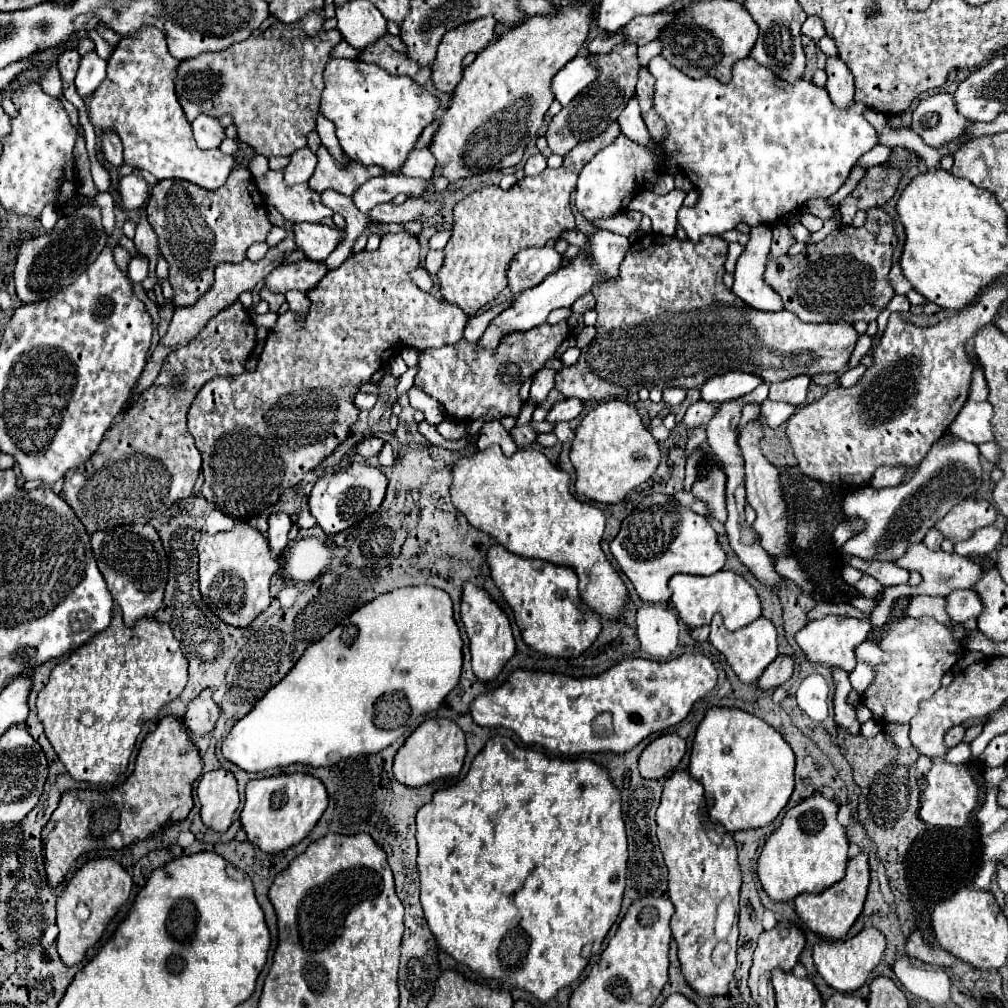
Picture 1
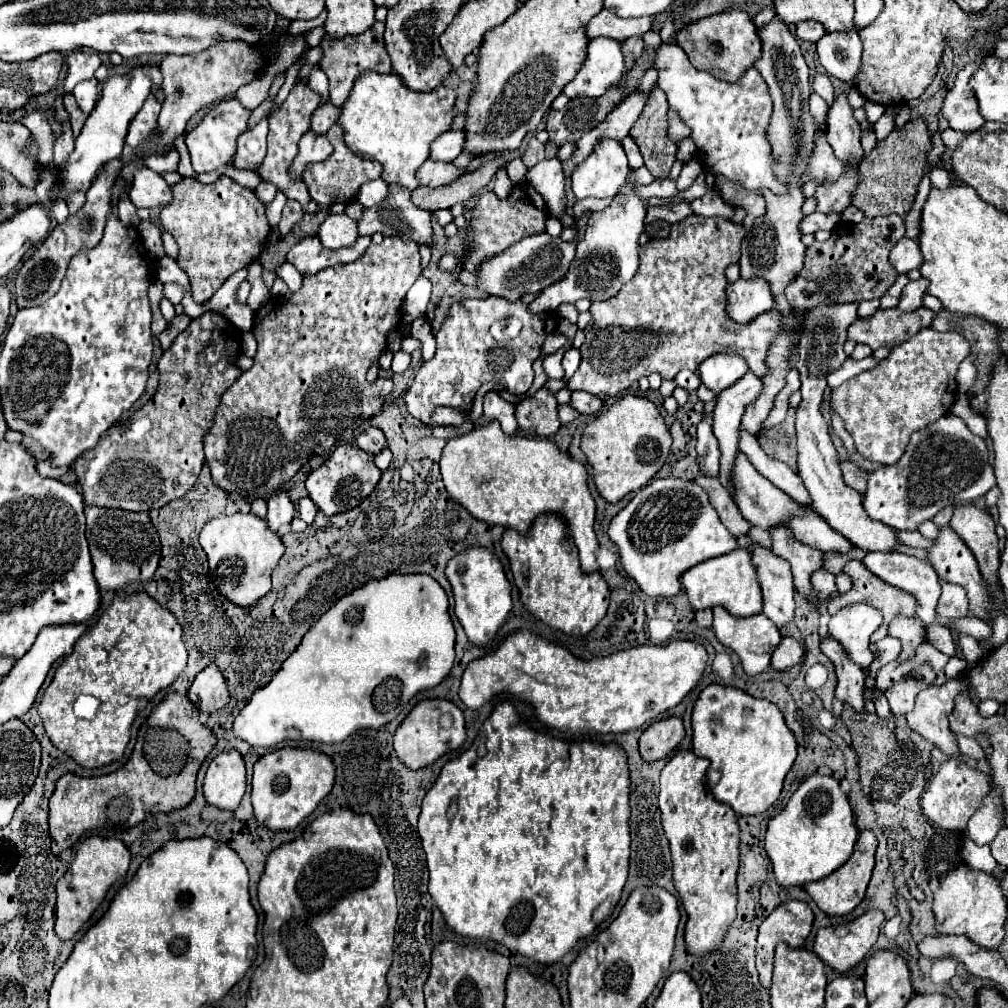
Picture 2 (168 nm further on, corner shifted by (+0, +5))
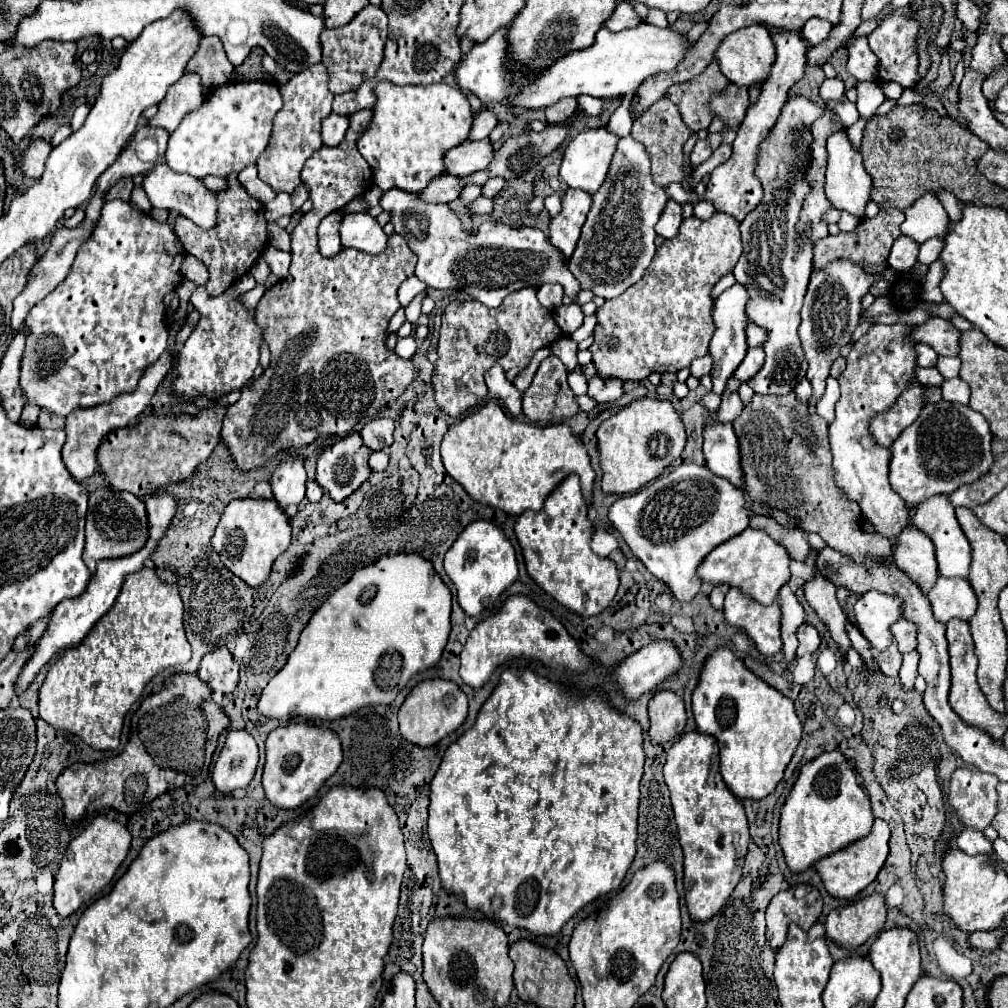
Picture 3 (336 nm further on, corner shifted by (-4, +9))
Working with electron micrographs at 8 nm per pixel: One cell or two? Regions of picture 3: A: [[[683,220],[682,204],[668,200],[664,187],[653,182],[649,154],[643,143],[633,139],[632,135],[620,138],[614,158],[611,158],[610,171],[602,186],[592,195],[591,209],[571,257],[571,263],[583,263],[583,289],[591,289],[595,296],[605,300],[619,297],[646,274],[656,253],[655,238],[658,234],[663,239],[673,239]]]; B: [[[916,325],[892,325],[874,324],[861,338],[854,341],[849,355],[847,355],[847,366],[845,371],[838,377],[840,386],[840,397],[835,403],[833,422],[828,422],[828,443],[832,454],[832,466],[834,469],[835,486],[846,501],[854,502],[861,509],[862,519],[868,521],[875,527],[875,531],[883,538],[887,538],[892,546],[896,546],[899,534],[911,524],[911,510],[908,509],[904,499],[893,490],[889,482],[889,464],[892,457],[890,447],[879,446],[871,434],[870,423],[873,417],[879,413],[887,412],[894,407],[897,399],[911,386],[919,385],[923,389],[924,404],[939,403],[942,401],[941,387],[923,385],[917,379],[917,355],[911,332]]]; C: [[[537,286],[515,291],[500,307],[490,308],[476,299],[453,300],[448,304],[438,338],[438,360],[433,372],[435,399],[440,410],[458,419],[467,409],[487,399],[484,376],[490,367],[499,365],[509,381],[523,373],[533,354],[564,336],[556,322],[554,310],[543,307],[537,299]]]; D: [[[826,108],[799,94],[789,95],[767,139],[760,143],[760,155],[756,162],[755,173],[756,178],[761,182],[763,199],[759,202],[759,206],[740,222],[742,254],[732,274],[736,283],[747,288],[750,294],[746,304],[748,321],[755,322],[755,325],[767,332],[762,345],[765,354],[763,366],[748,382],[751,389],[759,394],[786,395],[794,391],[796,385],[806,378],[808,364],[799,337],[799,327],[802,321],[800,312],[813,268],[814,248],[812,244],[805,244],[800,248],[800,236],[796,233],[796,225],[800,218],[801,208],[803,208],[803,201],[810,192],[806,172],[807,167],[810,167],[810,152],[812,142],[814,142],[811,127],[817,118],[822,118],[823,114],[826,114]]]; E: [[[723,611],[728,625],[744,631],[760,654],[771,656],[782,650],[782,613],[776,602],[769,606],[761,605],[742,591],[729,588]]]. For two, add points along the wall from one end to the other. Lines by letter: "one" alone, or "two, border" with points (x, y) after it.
A: two, border (668, 200), (654, 226), (657, 234)
B: one
C: one
D: one
E: one

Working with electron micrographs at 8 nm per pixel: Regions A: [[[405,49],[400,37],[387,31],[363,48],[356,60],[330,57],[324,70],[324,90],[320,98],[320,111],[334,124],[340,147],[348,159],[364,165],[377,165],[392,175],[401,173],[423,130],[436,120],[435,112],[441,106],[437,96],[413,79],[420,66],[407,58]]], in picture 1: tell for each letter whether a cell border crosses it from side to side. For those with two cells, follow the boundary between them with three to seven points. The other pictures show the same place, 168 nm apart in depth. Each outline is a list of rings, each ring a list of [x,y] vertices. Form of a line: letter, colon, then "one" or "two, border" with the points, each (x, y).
A: two, border (355, 60), (376, 63), (394, 75), (407, 75), (412, 79)

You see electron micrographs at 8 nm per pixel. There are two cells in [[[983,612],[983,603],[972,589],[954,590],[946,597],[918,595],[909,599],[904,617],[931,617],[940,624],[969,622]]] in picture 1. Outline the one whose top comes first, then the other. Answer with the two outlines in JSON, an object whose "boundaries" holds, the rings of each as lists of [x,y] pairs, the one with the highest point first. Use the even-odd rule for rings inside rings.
{"boundaries":[[[[972,589],[954,590],[945,600],[951,625],[969,622],[971,618],[977,619],[980,612],[983,612],[983,603]]],[[[918,595],[909,599],[904,611],[904,617],[923,618],[931,617],[940,624],[951,625],[951,618],[946,612],[945,597]]]]}

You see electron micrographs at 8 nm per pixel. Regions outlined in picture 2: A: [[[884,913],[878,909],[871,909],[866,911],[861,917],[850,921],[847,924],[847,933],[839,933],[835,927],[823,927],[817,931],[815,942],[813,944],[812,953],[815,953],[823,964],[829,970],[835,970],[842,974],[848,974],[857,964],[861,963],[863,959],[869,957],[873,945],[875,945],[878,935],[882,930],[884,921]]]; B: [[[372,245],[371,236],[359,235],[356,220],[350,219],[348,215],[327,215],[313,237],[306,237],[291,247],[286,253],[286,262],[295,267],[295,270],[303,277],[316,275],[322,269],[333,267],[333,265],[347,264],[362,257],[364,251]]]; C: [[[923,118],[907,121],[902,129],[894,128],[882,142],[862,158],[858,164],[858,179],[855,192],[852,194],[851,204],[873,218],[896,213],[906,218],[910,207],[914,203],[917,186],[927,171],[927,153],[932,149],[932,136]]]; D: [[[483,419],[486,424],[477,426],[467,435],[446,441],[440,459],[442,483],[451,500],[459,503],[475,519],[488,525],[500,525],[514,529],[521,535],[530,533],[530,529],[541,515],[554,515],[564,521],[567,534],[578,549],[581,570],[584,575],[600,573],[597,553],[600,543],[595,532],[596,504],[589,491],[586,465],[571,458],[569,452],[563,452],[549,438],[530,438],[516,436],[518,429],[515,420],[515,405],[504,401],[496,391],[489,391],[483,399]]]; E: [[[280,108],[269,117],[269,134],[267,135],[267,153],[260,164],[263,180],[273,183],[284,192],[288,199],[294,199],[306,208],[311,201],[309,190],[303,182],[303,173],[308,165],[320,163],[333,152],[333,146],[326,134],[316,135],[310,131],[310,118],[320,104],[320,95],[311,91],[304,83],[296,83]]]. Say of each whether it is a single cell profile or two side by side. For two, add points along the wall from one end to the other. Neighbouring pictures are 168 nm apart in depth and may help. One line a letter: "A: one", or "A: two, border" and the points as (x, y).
A: one
B: two, border (316, 236), (326, 248), (348, 246), (354, 243), (360, 236)
C: one
D: two, border (486, 423), (497, 421), (500, 428), (506, 434), (515, 436)
E: two, border (309, 130), (297, 142), (296, 154), (287, 170), (288, 177), (292, 181), (302, 182)

